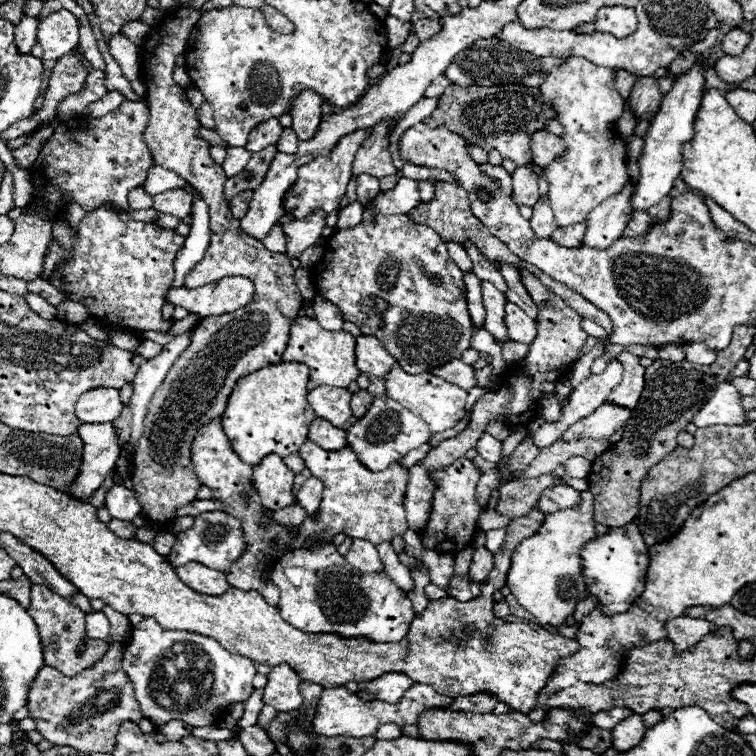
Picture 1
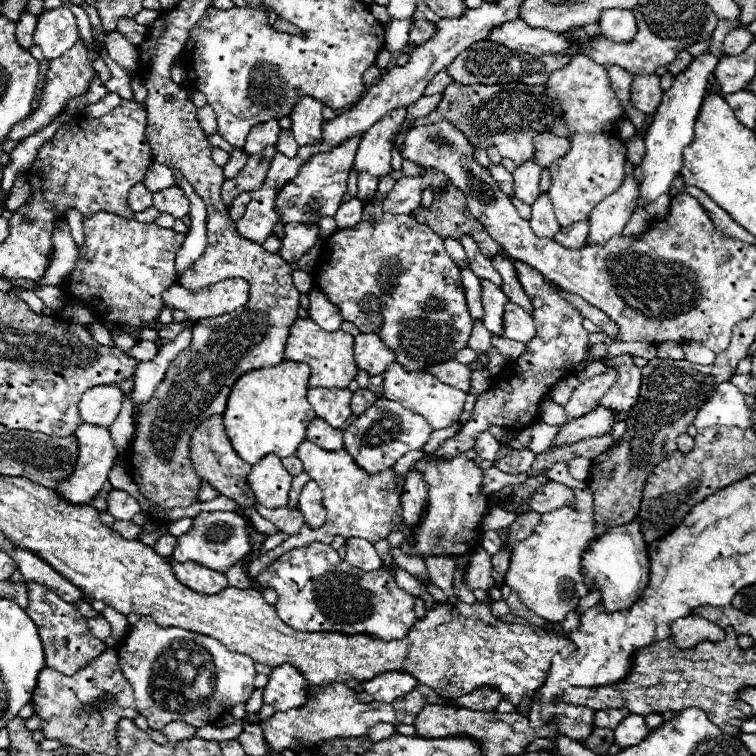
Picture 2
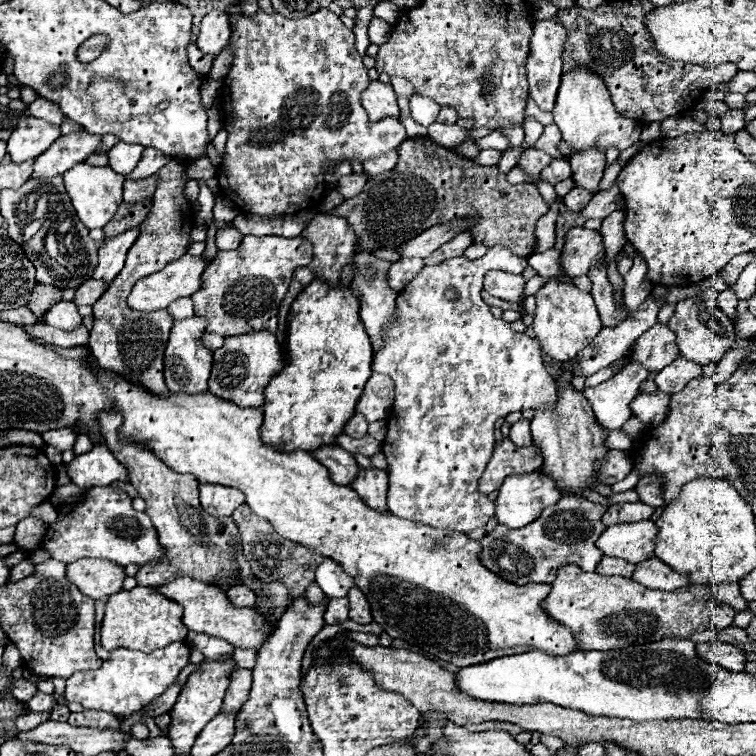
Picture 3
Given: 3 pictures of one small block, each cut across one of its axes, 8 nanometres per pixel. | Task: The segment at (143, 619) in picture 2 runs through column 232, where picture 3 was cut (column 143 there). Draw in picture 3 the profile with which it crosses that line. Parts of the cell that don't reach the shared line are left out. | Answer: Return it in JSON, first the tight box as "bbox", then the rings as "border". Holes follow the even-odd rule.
{"bbox":[66,642,190,714],"border":[[[174,642],[154,652],[140,652],[128,648],[116,648],[112,658],[102,662],[102,668],[90,672],[78,672],[66,680],[66,700],[80,702],[86,710],[102,710],[110,714],[132,714],[154,702],[168,686],[176,682],[176,676],[188,664],[190,648],[184,642]]]}

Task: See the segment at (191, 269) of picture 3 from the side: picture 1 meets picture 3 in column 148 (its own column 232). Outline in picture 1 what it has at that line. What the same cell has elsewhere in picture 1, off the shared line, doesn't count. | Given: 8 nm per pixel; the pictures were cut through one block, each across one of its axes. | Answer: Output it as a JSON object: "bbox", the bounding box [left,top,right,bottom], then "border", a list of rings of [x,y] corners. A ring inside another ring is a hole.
{"bbox":[166,276,254,318],"border":[[[226,276],[200,288],[172,288],[166,300],[202,318],[234,312],[254,298],[254,282],[246,276]]]}

